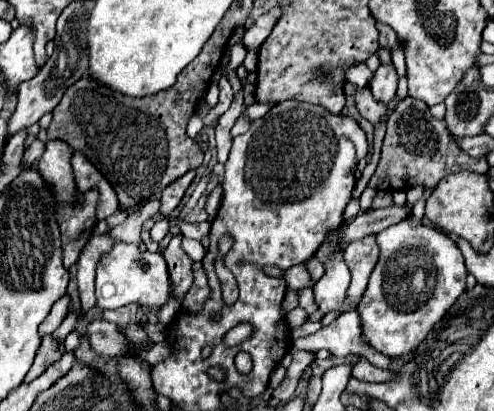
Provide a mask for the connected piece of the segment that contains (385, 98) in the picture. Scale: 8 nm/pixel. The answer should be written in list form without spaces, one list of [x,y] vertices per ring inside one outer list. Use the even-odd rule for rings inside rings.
[[[381,65],[375,73],[373,73],[373,81],[369,85],[373,97],[383,103],[383,105],[389,105],[395,95],[397,95],[397,73],[395,73],[395,67],[393,65]]]

